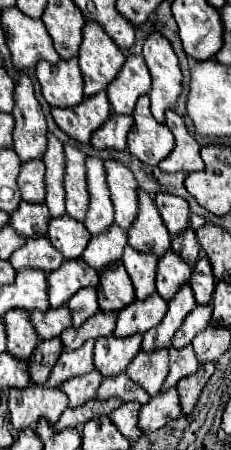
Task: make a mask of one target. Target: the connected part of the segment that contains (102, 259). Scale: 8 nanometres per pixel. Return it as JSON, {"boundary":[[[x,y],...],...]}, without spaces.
{"boundary":[[[112,226],[108,232],[100,236],[92,236],[88,242],[82,258],[88,266],[92,266],[98,274],[118,262],[122,258],[122,250],[126,246],[126,232],[120,230],[120,226]]]}

